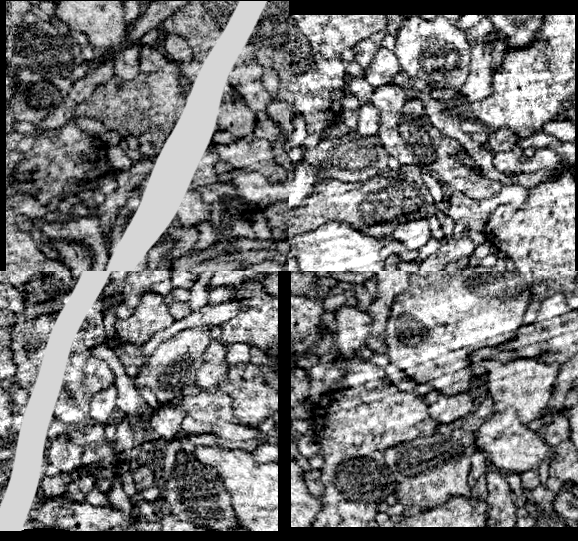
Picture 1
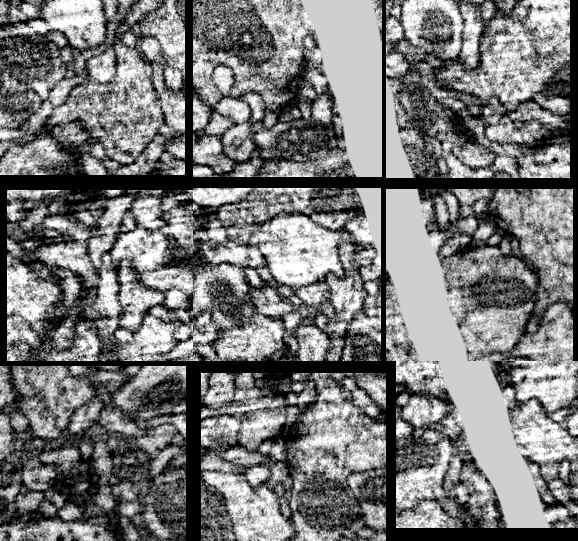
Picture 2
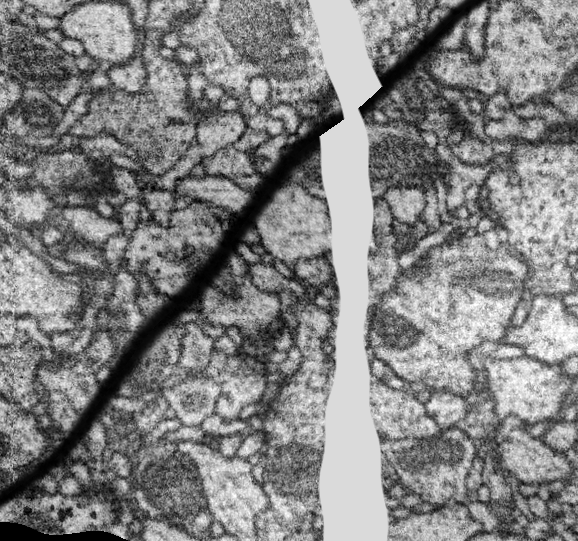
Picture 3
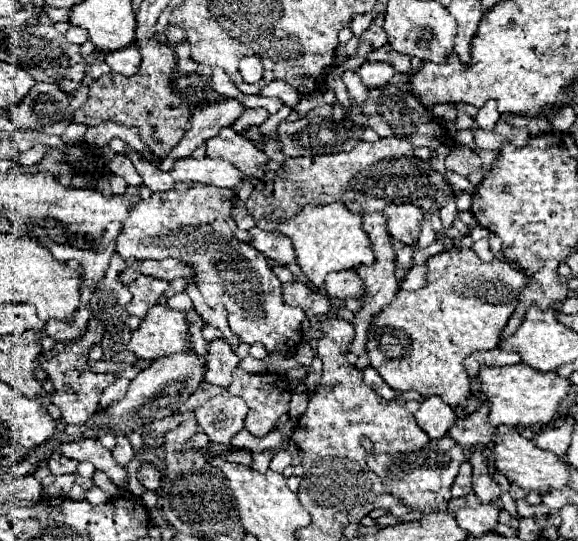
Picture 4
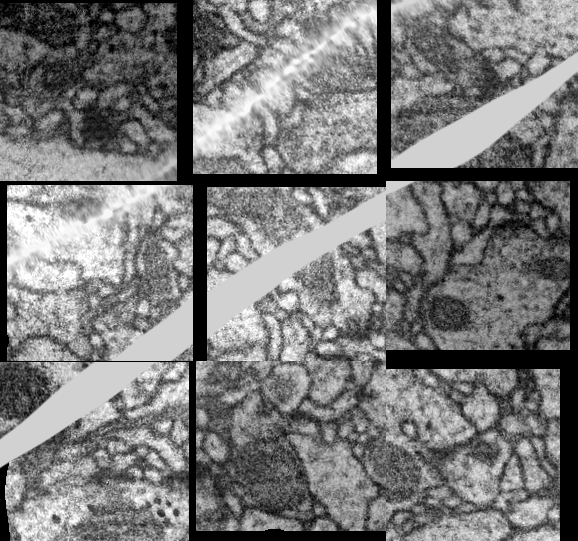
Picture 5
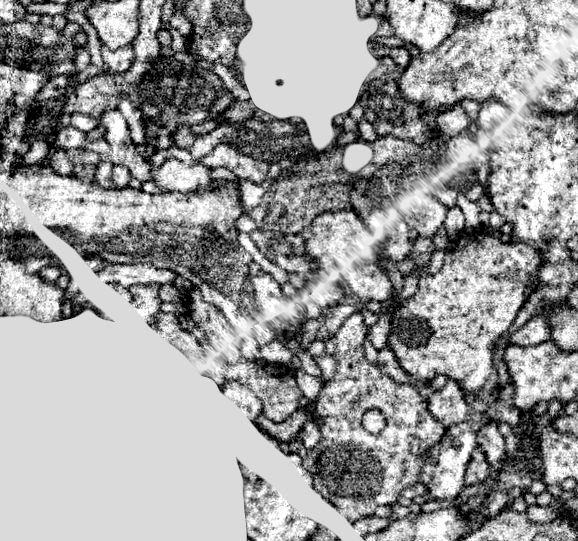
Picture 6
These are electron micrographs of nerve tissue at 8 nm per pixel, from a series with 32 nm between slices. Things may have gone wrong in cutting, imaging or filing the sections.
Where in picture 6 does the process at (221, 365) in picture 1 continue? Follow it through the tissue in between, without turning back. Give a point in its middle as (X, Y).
(211, 320)

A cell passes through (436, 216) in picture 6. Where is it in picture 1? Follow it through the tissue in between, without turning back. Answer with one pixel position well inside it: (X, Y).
(414, 234)

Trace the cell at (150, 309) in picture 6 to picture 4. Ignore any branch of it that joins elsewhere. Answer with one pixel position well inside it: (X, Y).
(146, 290)

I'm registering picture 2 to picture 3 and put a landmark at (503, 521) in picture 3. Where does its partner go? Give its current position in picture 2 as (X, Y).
(485, 518)

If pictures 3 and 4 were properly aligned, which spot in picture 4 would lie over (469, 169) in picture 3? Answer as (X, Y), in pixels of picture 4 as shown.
(461, 181)

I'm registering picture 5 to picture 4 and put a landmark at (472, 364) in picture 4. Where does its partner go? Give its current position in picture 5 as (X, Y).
(527, 336)

